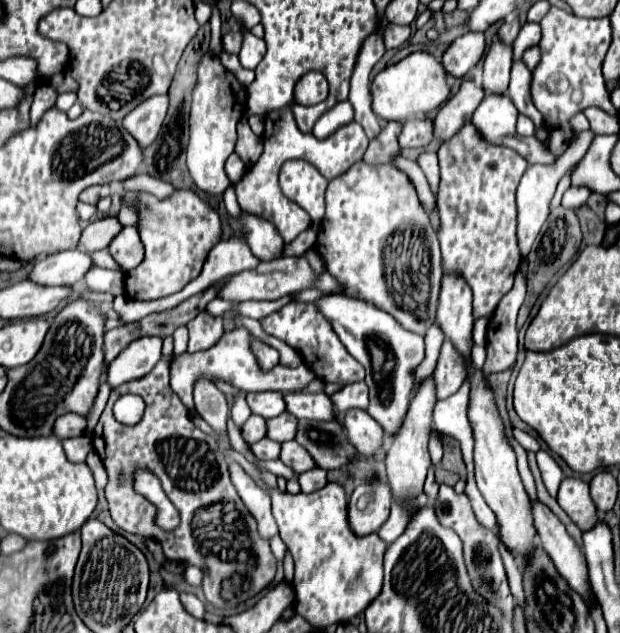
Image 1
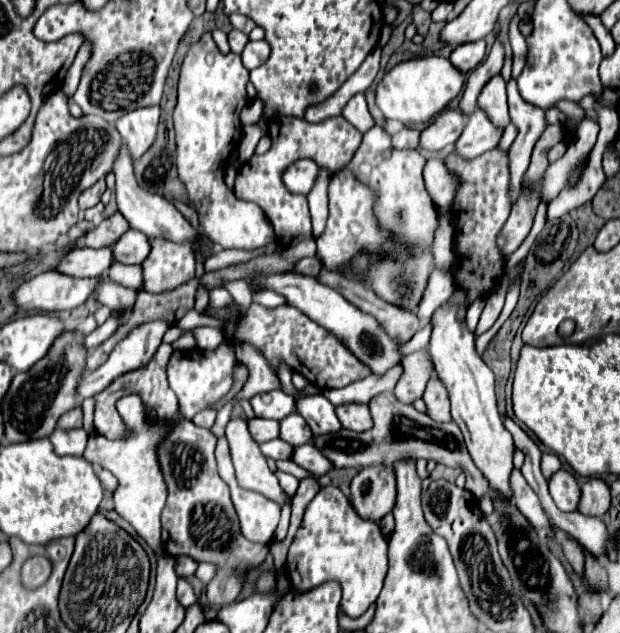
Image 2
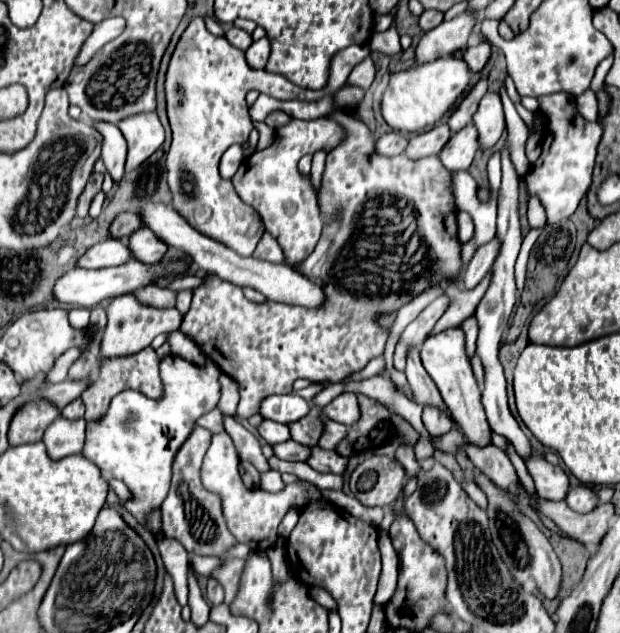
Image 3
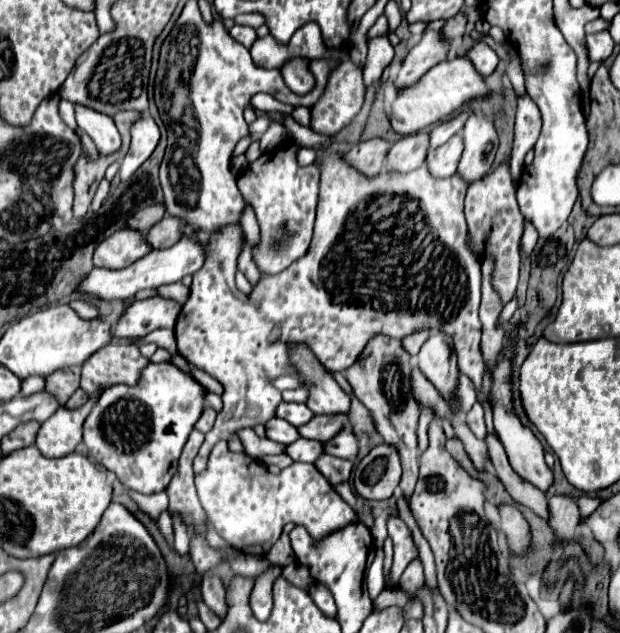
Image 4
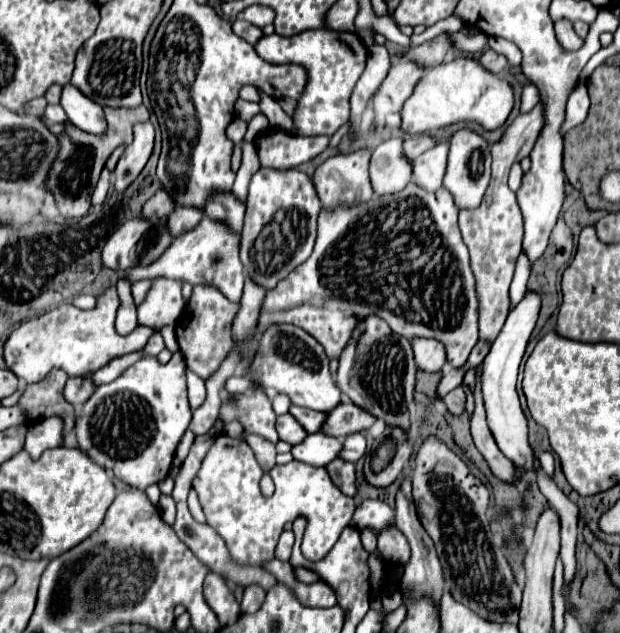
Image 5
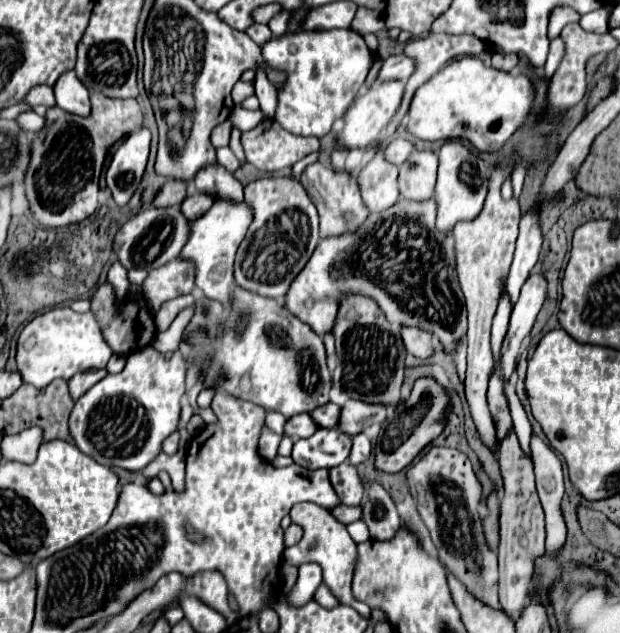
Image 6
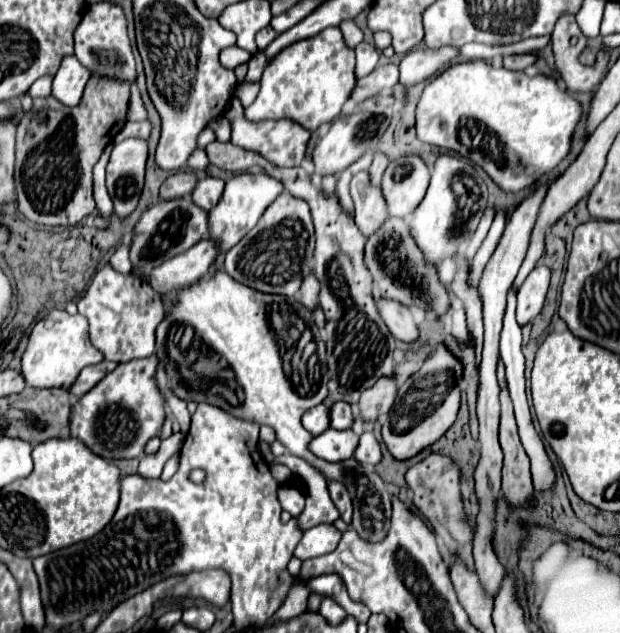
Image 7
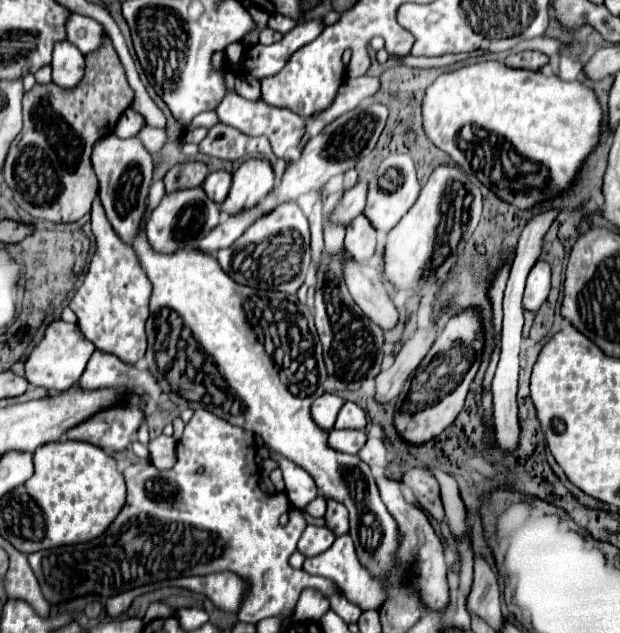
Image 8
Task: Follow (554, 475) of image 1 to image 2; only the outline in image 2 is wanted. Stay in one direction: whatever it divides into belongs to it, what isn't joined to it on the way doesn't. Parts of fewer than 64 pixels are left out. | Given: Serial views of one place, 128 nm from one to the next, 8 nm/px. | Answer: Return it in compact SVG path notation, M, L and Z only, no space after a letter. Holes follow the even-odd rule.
M542 454L542 472L546 474L546 478L554 470L560 470L560 458L556 454Z

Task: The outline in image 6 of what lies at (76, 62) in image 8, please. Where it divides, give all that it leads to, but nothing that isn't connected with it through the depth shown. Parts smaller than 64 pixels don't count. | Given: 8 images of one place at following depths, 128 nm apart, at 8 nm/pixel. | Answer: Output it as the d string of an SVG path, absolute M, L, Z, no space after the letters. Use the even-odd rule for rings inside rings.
M74 70L64 72L64 76L58 78L54 84L54 96L56 104L66 112L78 112L80 116L88 116L90 100L88 100L88 88L80 82Z

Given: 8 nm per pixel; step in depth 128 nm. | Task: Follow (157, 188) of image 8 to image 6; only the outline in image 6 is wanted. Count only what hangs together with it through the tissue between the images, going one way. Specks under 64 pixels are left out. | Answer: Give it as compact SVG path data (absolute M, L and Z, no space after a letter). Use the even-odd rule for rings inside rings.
M116 260L110 270L108 270L108 282L114 286L115 290L128 290L130 282L128 282L128 270Z

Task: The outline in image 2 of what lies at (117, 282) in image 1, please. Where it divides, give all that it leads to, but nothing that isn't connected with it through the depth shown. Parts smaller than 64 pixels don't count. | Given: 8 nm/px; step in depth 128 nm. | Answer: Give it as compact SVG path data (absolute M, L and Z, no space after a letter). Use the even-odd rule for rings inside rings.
M104 280L104 284L96 290L96 298L98 298L100 304L108 306L112 310L112 314L122 314L124 316L132 310L136 292L120 286L120 284L112 284L110 280Z

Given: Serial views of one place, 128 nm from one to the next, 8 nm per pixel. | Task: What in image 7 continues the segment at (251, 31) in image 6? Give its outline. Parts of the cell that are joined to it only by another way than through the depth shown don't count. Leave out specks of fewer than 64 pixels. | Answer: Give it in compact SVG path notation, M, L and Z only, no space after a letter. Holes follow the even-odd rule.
M266 26L266 28L262 28L258 34L256 34L256 44L258 44L258 50L264 50L272 40L276 38L276 32L270 28L270 26Z

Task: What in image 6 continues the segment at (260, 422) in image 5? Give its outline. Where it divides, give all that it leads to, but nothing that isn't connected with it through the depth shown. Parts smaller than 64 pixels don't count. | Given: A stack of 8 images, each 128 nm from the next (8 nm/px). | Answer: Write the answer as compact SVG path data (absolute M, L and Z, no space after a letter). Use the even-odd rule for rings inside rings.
M264 428L262 436L260 436L260 444L258 444L258 454L264 460L272 462L276 458L276 450L278 450L280 440L282 440L282 436L278 436L278 434L274 434L274 432L270 432L270 430Z

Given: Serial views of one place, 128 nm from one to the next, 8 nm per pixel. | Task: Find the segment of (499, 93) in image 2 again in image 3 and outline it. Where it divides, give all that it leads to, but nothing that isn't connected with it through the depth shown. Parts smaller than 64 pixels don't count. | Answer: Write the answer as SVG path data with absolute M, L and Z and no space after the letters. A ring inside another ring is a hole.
M486 92L478 106L478 112L474 114L474 126L478 130L478 150L480 152L492 150L500 140L502 130L506 128L504 110L498 94Z

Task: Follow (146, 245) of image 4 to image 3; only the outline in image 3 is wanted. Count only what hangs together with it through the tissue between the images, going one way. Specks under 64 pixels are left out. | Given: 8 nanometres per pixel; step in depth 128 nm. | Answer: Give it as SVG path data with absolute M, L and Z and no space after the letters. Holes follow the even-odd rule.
M106 238L104 242L98 242L92 246L80 260L78 266L82 268L108 268L108 266L120 266L132 260L132 252L126 246L124 240L118 238Z

